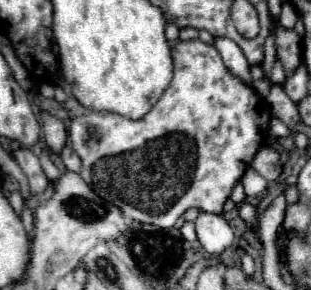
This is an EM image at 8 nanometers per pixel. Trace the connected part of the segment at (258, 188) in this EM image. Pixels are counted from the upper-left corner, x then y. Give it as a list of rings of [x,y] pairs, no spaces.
[[[252,168],[246,170],[242,184],[244,184],[246,196],[262,196],[266,192],[266,180],[258,172],[254,172]]]

